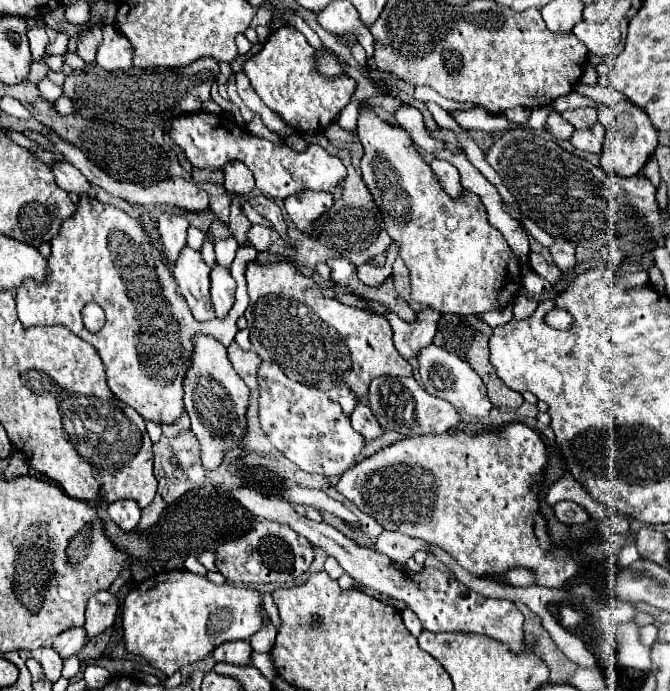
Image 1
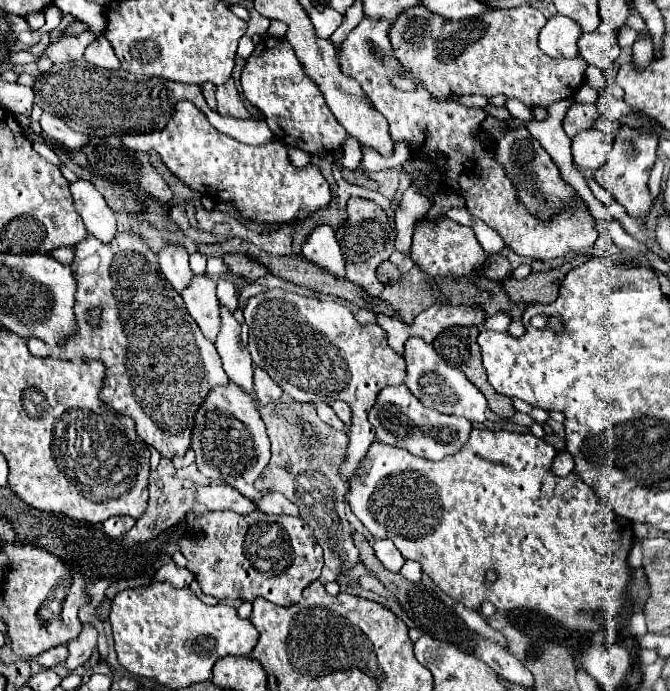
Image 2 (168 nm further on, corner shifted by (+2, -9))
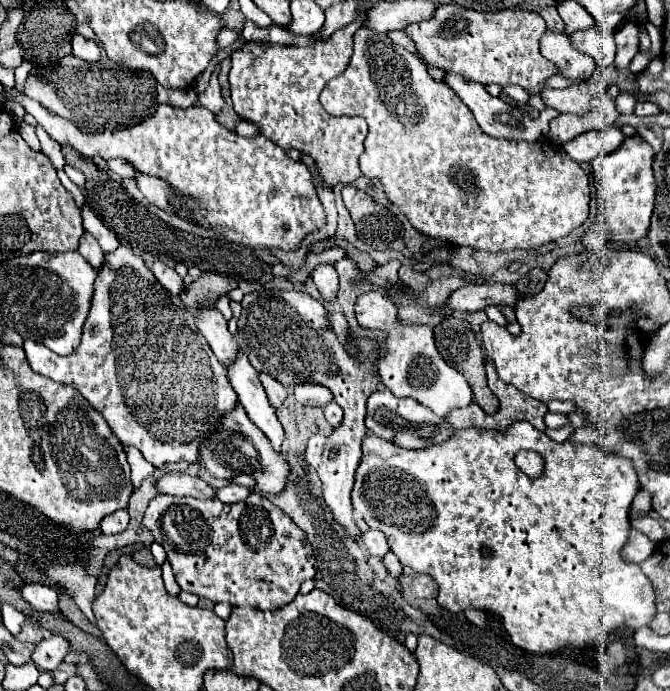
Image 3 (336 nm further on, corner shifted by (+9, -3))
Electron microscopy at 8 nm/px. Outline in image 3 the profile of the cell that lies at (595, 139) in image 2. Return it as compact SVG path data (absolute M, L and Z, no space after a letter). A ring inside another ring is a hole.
M606 126L600 130L590 130L584 132L580 136L576 136L574 140L566 142L562 148L580 164L582 162L590 162L600 154L610 154L616 148L622 146L622 142L626 140L626 136L622 134L622 130L618 126Z

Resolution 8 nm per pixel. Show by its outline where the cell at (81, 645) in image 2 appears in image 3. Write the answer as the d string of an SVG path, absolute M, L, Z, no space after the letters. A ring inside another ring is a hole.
M50 634L36 644L30 658L40 672L50 672L50 670L56 670L58 664L62 664L64 656L68 654L68 648L70 648L68 640L64 640L58 634Z

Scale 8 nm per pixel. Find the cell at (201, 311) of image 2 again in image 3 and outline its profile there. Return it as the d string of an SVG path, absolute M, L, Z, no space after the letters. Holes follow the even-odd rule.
M202 308L202 312L194 312L198 318L198 328L202 336L208 340L212 352L220 360L220 364L230 366L238 354L240 348L234 340L234 336L228 332L224 316L216 308Z

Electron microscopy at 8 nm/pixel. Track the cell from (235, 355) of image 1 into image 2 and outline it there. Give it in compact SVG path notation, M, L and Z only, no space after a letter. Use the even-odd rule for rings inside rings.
M255 366L255 374L253 374L253 390L255 390L255 398L271 398L271 402L275 402L281 396L281 388L265 374L265 370L261 370L259 366Z

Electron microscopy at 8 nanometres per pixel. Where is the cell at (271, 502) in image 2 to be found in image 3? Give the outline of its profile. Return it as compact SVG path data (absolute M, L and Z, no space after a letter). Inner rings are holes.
M228 484L224 488L218 488L216 490L216 498L224 504L230 504L230 502L242 502L246 500L248 496L248 488L246 486L236 486L236 484Z

